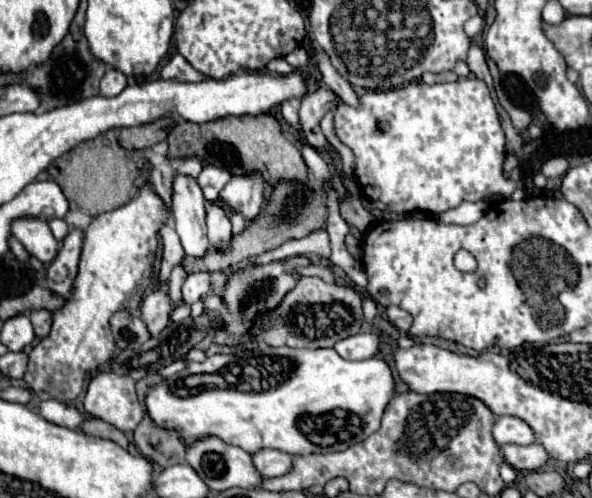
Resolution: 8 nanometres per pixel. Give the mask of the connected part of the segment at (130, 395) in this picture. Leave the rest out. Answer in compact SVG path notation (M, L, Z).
M100 371L92 377L84 397L86 413L114 425L124 433L132 433L144 417L134 385L136 381L132 381L132 377Z

